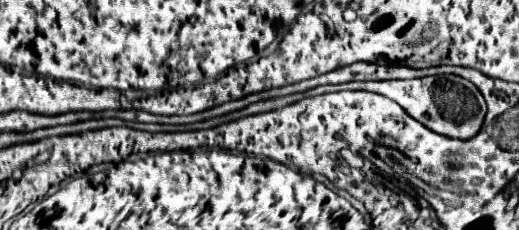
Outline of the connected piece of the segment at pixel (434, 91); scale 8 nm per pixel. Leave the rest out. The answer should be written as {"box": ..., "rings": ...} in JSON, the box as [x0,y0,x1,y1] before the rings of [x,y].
{"box":[306,74,486,138],"rings":[[[442,74],[442,76],[426,76],[416,80],[380,80],[380,82],[346,82],[338,86],[318,86],[306,94],[328,94],[328,92],[340,92],[340,90],[368,90],[382,94],[394,102],[398,102],[412,118],[420,120],[426,128],[446,134],[452,138],[472,138],[484,120],[486,104],[480,94],[480,90],[470,82],[454,74]]]}

